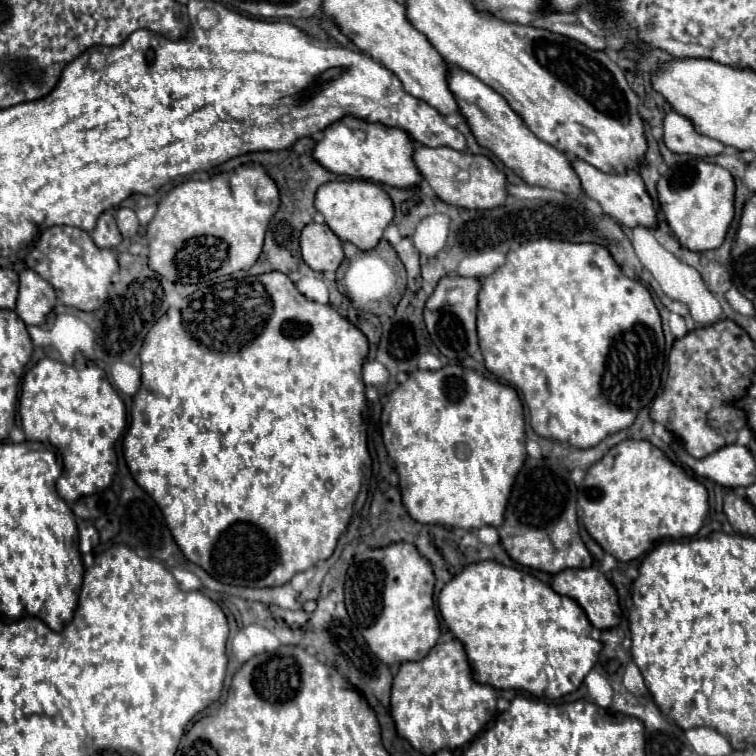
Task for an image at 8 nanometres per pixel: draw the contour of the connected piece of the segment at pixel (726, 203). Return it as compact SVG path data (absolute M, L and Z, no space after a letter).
M692 159L666 171L658 179L656 189L666 223L682 247L698 253L722 245L728 225L734 217L734 179L730 171L714 163Z

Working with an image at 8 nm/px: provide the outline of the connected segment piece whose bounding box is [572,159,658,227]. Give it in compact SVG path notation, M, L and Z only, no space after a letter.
M572 159L572 167L576 171L576 175L580 177L580 187L582 191L592 197L594 201L600 203L600 207L604 209L604 213L608 213L610 217L614 217L620 225L624 227L656 227L656 211L652 207L652 199L644 187L644 181L640 179L638 169L626 169L624 173L604 173L600 169L596 169L594 165L582 161L582 159Z

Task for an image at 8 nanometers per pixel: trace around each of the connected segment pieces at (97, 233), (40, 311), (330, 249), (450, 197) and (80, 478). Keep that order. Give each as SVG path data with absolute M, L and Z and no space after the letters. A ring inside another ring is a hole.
M104 211L98 221L96 221L96 227L92 231L92 239L98 247L118 247L118 243L122 241L122 235L114 223L114 215L110 211Z
M24 269L20 273L20 293L16 313L26 325L44 325L48 313L56 303L56 293L36 271Z
M308 223L300 235L300 253L304 263L314 271L336 271L344 259L342 241L328 225Z
M414 147L412 161L424 181L434 189L444 203L470 207L470 209L494 209L506 201L506 177L484 155L472 155L454 151L450 147ZM464 172L464 175L462 174ZM465 176L465 178L464 178Z
M50 357L40 359L24 375L18 411L28 441L50 443L62 453L64 471L56 487L64 501L72 503L112 483L118 465L114 443L126 429L126 407L100 367L76 369Z

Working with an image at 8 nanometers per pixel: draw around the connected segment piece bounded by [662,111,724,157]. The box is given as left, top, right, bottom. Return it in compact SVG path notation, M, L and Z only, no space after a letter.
M670 111L666 113L662 121L664 129L664 143L674 153L686 153L694 157L712 157L722 153L724 145L716 139L710 139L706 135L698 135L694 127L690 127L688 119L682 119L682 115Z

